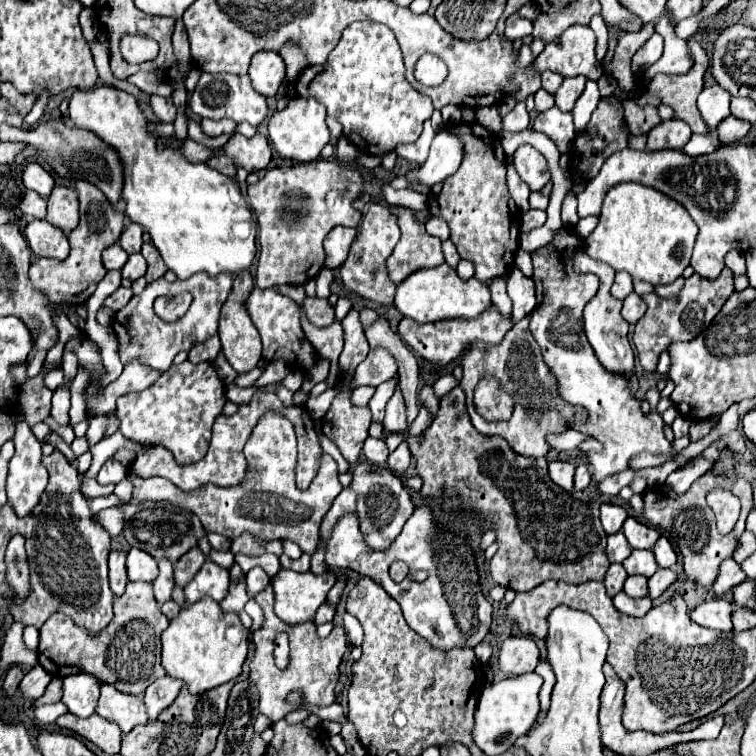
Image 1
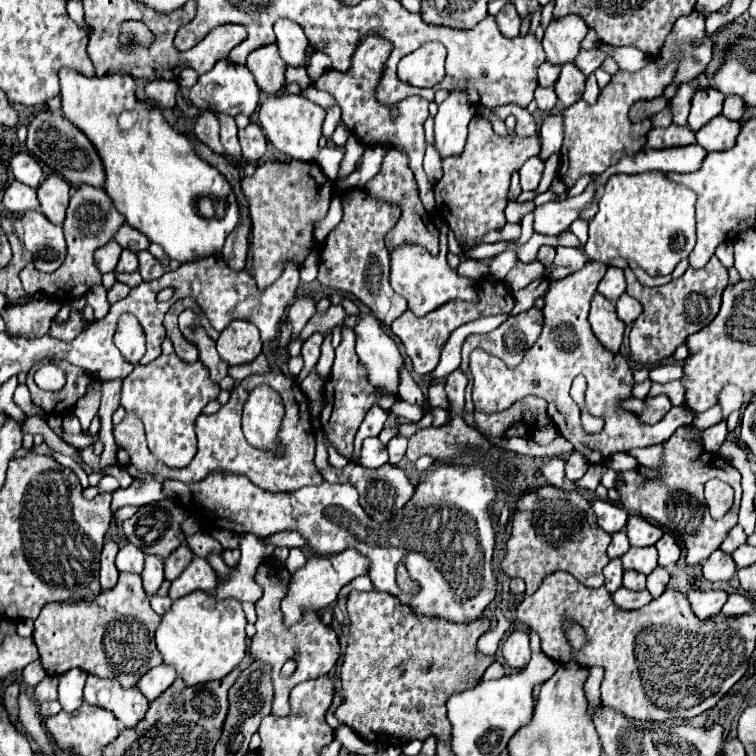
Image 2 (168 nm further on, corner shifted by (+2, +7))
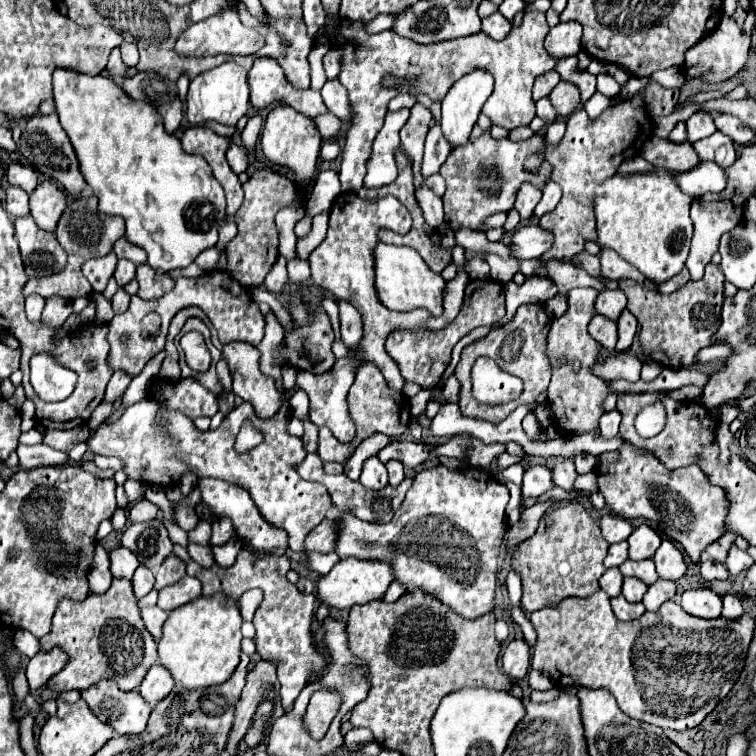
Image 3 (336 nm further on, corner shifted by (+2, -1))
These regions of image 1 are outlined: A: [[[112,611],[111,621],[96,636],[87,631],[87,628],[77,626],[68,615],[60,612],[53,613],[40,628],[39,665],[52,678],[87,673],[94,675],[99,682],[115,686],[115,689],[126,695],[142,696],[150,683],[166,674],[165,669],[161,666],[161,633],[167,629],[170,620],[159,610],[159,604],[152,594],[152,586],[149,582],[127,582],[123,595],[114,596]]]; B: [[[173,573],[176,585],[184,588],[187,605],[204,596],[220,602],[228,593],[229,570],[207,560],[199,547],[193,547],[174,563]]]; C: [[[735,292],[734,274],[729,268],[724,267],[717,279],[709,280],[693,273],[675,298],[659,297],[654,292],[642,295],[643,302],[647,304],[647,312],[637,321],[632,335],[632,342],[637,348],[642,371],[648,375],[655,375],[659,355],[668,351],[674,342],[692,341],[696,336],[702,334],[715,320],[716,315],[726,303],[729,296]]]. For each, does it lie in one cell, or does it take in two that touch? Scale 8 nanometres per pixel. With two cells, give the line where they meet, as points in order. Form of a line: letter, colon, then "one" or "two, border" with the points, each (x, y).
A: one
B: two, border (206, 559), (184, 585), (184, 588)
C: one

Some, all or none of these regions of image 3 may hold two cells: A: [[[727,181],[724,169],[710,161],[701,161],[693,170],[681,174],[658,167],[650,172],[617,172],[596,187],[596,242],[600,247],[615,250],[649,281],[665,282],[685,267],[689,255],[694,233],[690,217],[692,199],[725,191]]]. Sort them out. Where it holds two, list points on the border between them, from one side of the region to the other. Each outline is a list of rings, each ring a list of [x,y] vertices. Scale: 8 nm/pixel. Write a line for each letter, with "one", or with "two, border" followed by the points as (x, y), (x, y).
A: two, border (674, 173), (676, 183), (692, 198)

